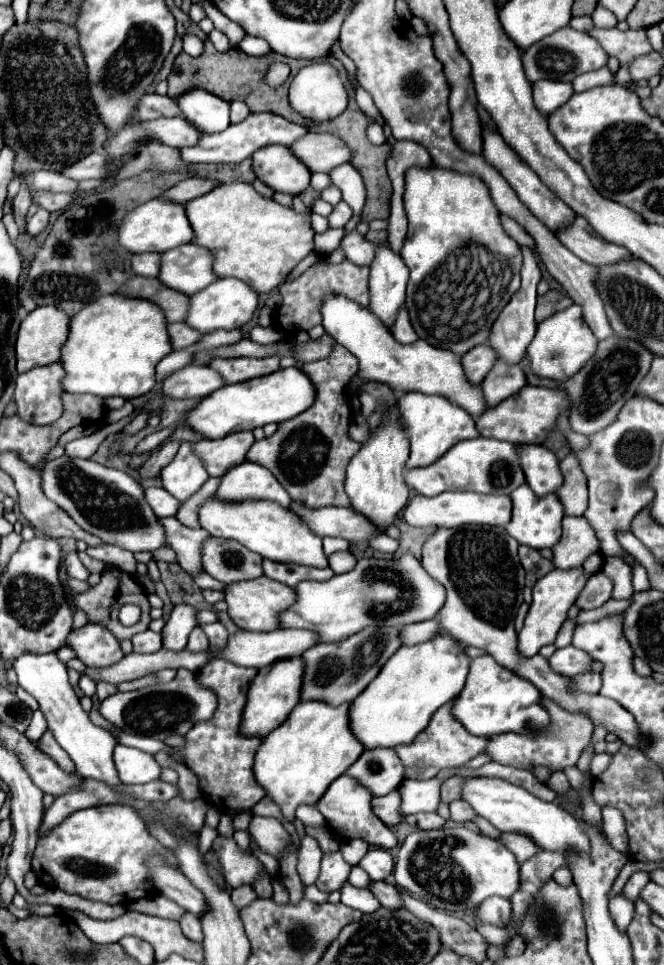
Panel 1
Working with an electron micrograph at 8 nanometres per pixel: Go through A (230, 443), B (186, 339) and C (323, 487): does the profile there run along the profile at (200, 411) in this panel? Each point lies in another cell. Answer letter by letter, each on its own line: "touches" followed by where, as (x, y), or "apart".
A: touches (228, 433)
B: apart
C: touches (314, 399)

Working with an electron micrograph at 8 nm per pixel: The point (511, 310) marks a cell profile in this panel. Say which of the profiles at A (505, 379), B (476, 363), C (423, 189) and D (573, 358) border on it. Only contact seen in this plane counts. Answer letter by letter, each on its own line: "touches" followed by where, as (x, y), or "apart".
A: touches (507, 362)
B: touches (494, 348)
C: touches (511, 296)
D: touches (532, 339)

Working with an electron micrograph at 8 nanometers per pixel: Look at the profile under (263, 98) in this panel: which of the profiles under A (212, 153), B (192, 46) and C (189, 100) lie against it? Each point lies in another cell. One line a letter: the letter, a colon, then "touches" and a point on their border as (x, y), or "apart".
A: touches (282, 117)
B: touches (194, 57)
C: touches (207, 91)

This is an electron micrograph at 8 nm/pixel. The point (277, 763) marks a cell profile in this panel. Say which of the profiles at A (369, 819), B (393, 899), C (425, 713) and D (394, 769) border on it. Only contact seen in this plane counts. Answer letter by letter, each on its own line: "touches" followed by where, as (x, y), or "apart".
A: touches (328, 787)
B: apart
C: touches (351, 728)
D: touches (354, 761)

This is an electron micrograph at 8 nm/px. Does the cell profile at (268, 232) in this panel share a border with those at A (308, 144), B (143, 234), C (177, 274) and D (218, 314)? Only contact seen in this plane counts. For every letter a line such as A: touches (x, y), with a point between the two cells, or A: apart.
A: apart
B: touches (189, 221)
C: touches (213, 255)
D: touches (243, 281)

